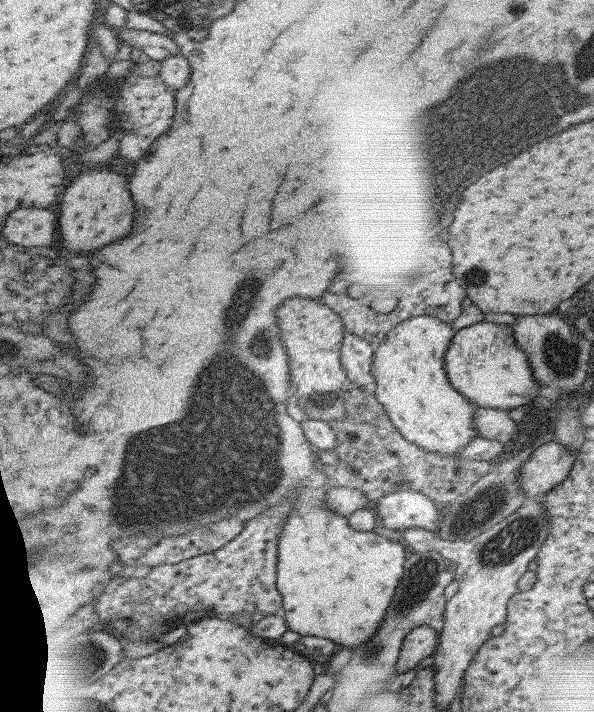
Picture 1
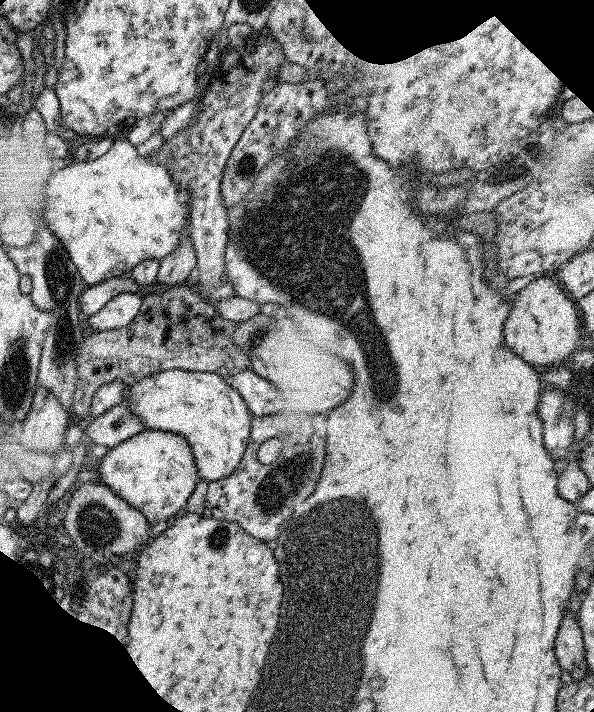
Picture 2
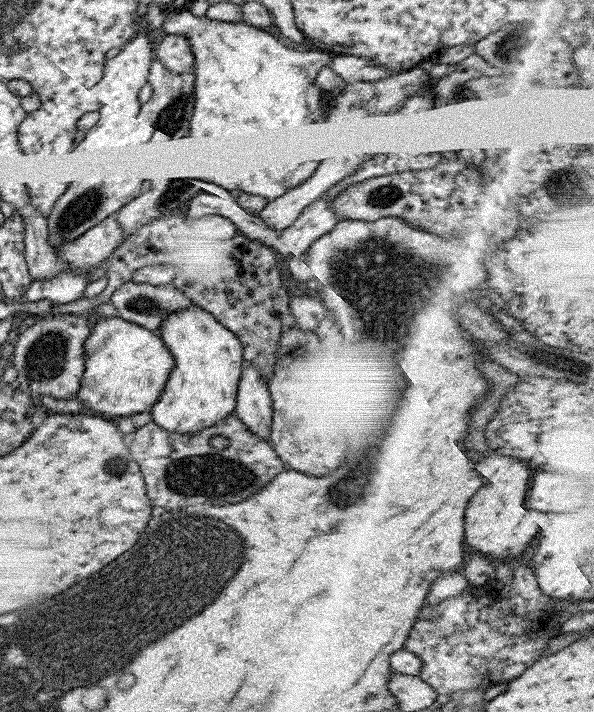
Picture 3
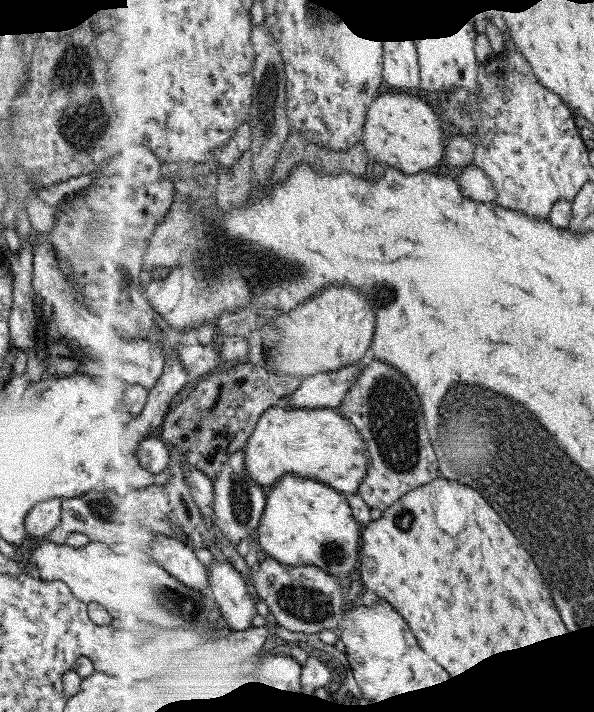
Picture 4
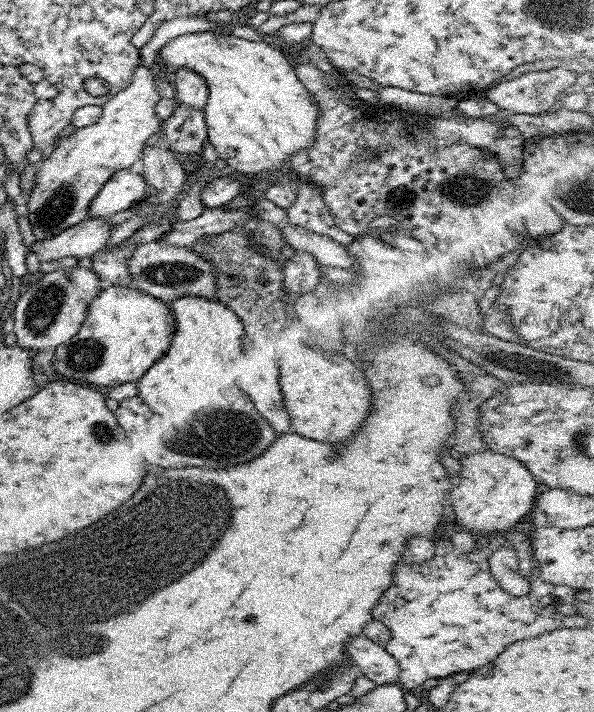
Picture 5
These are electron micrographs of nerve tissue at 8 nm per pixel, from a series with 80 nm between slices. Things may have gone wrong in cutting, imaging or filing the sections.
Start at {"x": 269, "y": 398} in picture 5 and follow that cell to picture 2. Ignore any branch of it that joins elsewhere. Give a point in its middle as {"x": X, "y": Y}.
{"x": 261, "y": 397}

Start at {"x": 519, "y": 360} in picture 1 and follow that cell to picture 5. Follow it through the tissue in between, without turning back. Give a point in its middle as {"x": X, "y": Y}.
{"x": 123, "y": 331}

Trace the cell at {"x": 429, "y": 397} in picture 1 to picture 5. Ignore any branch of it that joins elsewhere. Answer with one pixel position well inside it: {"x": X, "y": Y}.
{"x": 198, "y": 371}

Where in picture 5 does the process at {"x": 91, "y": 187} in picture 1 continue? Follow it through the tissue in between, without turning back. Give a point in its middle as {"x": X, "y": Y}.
{"x": 494, "y": 492}

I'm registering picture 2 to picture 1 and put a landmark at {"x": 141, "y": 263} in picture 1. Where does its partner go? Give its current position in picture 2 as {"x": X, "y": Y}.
{"x": 475, "y": 322}

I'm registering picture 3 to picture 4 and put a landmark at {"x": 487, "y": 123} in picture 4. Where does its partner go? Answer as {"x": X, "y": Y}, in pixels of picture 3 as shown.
{"x": 502, "y": 598}

